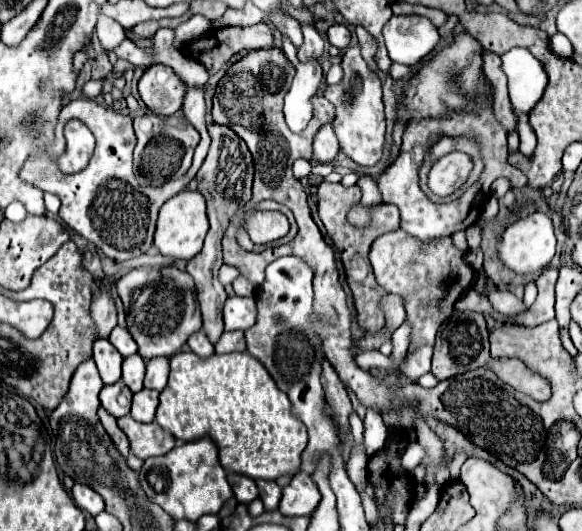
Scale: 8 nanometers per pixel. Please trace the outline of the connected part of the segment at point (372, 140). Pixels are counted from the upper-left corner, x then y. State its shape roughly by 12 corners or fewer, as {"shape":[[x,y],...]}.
{"shape":[[342,55],[328,85],[340,149],[360,166],[384,155],[380,77],[360,55]]}

